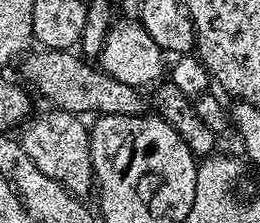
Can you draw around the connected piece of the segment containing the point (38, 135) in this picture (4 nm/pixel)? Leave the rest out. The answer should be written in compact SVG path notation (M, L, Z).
M51 108L49 112L40 114L38 118L35 116L21 130L22 150L26 152L28 159L32 159L32 163L36 163L36 167L40 167L40 171L44 171L44 175L48 175L48 179L56 179L56 183L64 186L73 197L86 199L95 188L87 122L82 122L85 120L79 114L65 113L62 109Z

